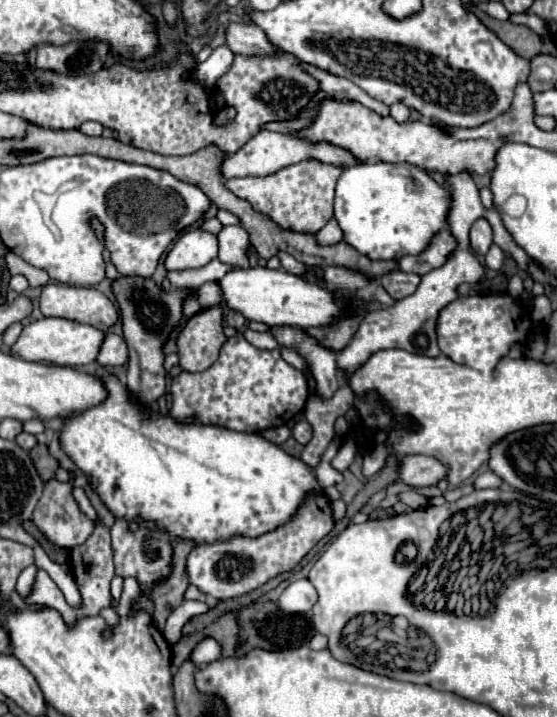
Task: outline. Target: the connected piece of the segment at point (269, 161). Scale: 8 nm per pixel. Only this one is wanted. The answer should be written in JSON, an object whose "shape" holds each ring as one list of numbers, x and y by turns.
{"shape":[[261,129,259,133,255,133,237,153,229,153,223,157,219,171,225,179,229,177,247,177,247,175,255,175,255,177,263,177,269,173,275,173,287,165,299,163,303,159,319,159,323,163,333,163,333,165,355,165,355,159,351,157,349,151,343,151,341,147,335,147,331,143,311,143,307,139,295,137,295,135,283,135,283,133,273,133,267,129]]}

